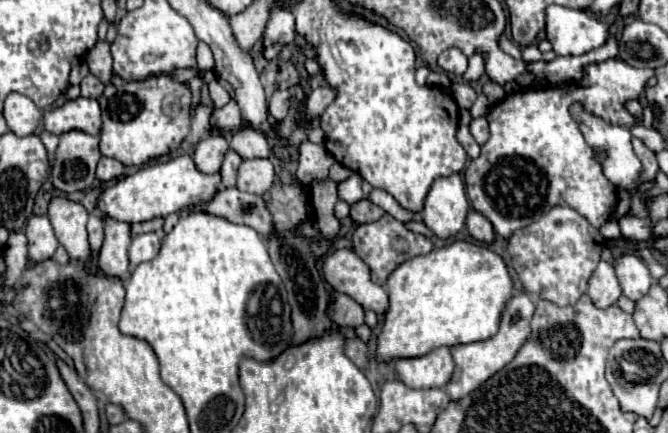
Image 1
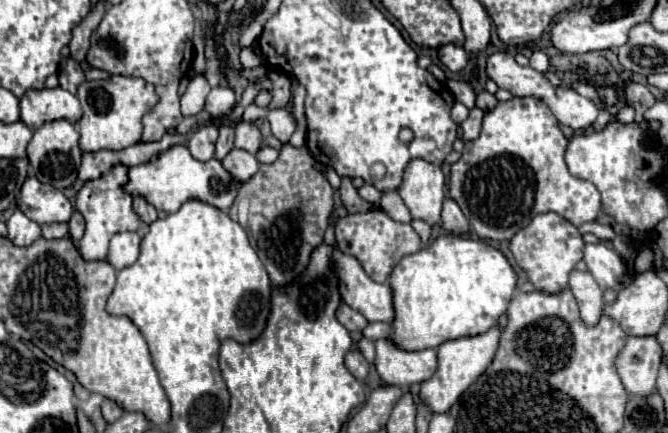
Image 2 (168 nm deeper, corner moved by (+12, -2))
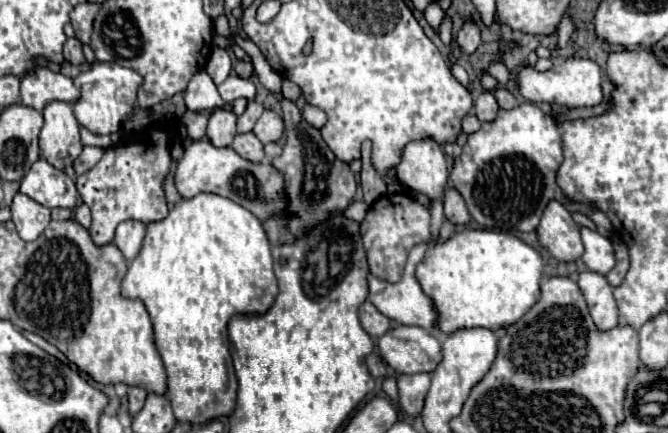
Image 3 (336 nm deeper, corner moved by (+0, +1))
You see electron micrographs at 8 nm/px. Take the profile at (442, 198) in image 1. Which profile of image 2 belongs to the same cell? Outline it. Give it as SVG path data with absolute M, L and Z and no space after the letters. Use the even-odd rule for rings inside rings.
M414 160L406 168L398 194L406 202L412 218L420 218L434 226L440 224L442 202L446 196L444 186L446 178L440 166L434 166L426 160Z

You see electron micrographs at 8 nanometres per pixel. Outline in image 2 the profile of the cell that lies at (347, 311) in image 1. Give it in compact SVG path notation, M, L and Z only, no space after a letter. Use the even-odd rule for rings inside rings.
M340 304L340 306L338 306L336 318L338 318L338 322L340 322L348 332L360 332L360 330L368 324L368 320L366 320L360 312L352 310L348 304Z

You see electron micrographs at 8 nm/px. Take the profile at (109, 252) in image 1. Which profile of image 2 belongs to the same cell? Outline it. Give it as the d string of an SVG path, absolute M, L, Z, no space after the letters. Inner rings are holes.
M118 164L98 180L86 182L80 192L76 194L76 208L82 212L86 220L86 232L80 240L80 256L88 262L92 260L106 260L108 256L108 242L116 232L138 230L142 222L132 212L132 196L128 196L122 186L126 184L126 166Z

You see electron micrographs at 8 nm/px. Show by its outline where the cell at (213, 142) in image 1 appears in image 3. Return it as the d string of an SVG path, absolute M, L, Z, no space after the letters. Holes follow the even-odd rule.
M214 109L208 121L208 139L216 147L232 145L236 135L236 115L230 109Z

